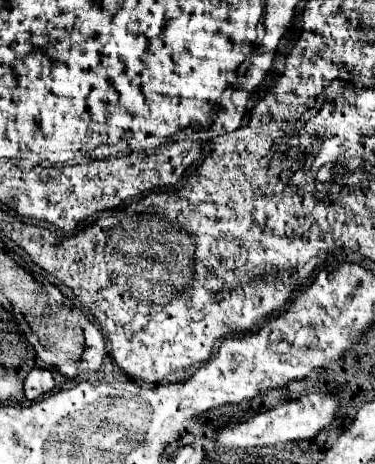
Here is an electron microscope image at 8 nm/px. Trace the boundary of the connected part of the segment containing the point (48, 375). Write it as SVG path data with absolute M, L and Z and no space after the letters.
M33 369L25 379L25 397L43 399L53 387L55 387L55 379L49 369Z

